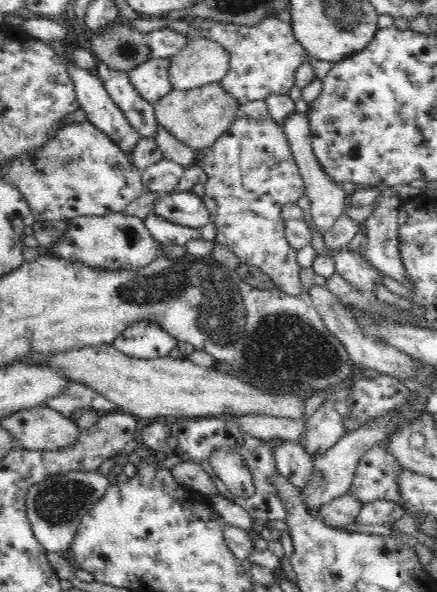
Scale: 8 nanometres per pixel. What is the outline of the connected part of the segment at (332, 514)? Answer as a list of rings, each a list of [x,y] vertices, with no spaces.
[[[352,492],[338,497],[322,506],[317,514],[328,526],[339,528],[358,521],[358,515],[365,504],[360,503]]]

